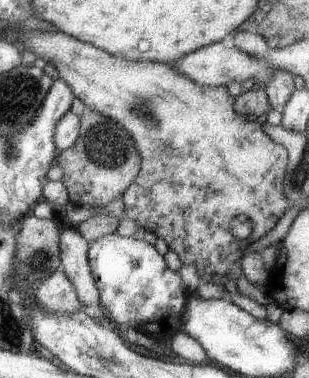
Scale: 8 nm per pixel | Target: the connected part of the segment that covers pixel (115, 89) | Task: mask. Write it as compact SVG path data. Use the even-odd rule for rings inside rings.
M27 31L22 41L37 63L48 62L57 70L59 78L68 82L75 97L88 110L115 120L133 136L133 140L137 140L136 148L138 151L141 148L140 158L145 164L141 164L139 175L120 196L123 200L121 219L133 220L143 231L165 241L168 250L179 257L181 264L195 266L202 283L222 285L227 276L235 278L241 274L238 265L244 249L274 228L285 209L291 206L284 196L284 172L288 163L284 146L269 137L262 124L247 122L243 116L237 116L235 110L231 110L231 96L219 94L213 98L213 87L187 80L170 64L126 60L60 31ZM239 214L253 226L251 234L243 240L235 238L229 230L231 220Z

